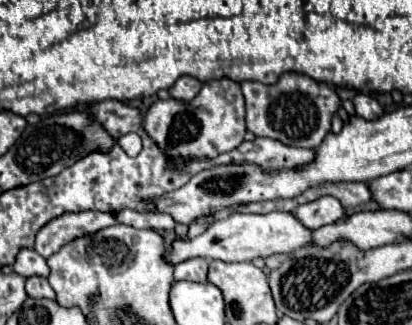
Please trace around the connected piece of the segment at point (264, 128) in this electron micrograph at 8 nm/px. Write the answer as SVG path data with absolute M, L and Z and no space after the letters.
M295 72L283 74L273 86L243 82L241 90L247 102L247 130L251 130L255 136L273 138L297 148L319 148L331 130L333 114L341 106L337 92L329 84L315 82L313 78Z

